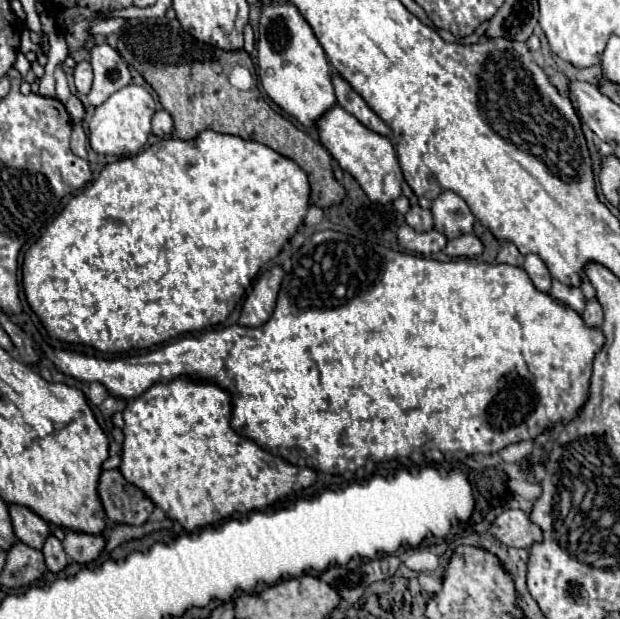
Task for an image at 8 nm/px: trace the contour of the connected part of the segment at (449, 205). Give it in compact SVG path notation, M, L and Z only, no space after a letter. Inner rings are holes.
M451 190L441 192L431 206L431 214L435 220L435 230L445 234L449 240L459 234L471 234L475 216L461 196Z

